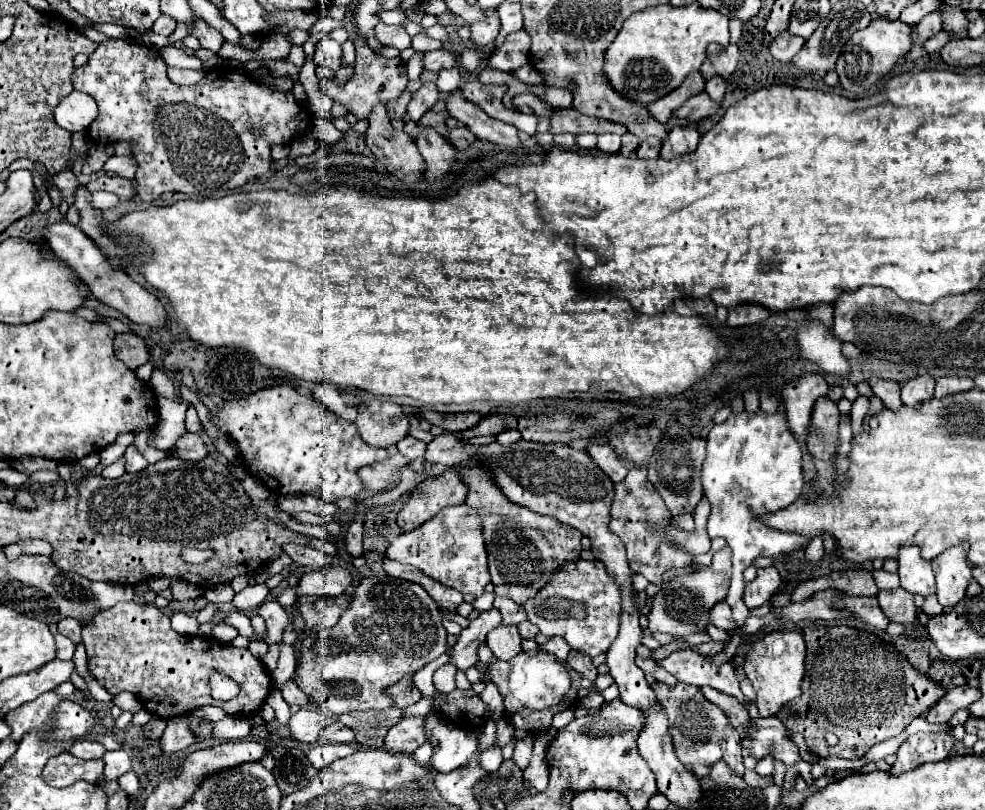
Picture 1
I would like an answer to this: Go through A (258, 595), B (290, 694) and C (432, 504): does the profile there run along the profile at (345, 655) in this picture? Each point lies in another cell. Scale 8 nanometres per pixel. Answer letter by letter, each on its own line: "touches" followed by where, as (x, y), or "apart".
A: apart
B: touches (301, 689)
C: apart

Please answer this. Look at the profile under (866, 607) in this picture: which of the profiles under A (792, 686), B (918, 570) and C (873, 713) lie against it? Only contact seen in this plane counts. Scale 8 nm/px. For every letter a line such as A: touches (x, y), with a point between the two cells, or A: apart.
A: apart
B: apart
C: touches (873, 630)

